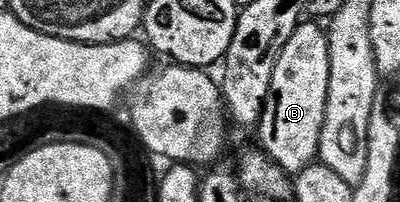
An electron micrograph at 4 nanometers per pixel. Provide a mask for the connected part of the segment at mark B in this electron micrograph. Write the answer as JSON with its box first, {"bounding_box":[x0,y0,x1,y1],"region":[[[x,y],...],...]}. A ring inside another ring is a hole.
{"bounding_box":[258,22,330,174],"region":[[[302,22],[290,34],[290,42],[282,46],[258,129],[259,147],[289,174],[302,171],[320,155],[320,135],[330,86],[330,46],[327,31],[316,24],[319,23]]]}

